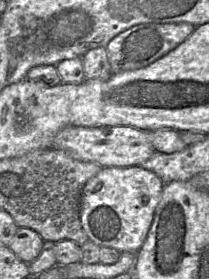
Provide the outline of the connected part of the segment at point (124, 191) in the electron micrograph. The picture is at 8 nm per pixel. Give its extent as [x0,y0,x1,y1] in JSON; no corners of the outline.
[81,165,164,253]

